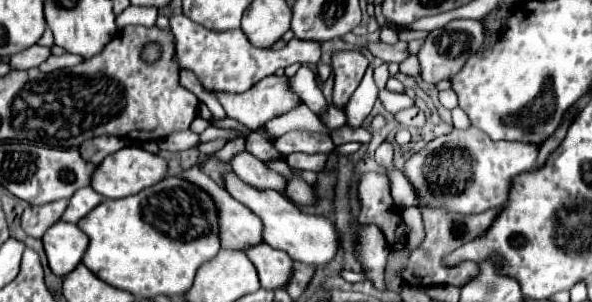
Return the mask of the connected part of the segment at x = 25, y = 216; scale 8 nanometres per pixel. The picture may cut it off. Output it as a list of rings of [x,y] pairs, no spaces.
[[[60,199],[60,201],[48,203],[48,205],[24,209],[24,213],[22,213],[22,229],[30,237],[42,237],[52,223],[60,221],[66,205],[68,205],[68,201]]]

